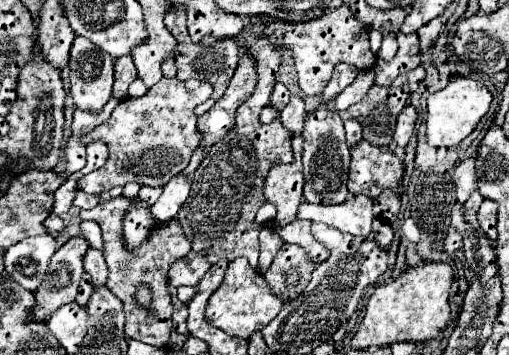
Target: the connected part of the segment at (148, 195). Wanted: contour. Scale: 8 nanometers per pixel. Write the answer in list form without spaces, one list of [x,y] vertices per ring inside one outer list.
[[[141,186],[141,190],[139,190],[139,198],[143,200],[143,202],[147,202],[147,204],[155,204],[157,202],[157,198],[161,196],[161,186],[157,186],[157,188],[149,188],[149,186]]]

